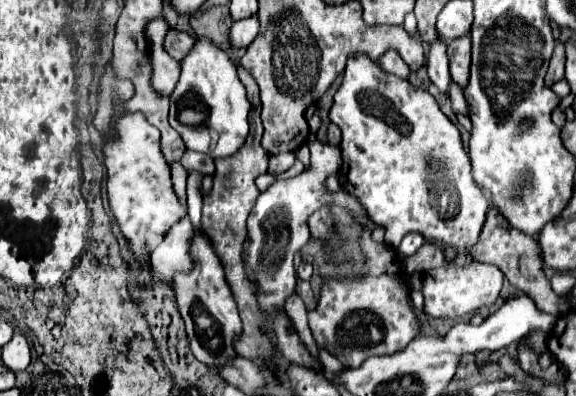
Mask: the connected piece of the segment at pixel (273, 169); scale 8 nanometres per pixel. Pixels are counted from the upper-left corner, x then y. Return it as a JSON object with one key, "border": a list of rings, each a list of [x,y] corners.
{"border":[[[282,152],[282,154],[274,154],[270,156],[270,164],[268,164],[268,172],[272,176],[278,176],[280,172],[286,172],[290,166],[294,164],[294,154]]]}

